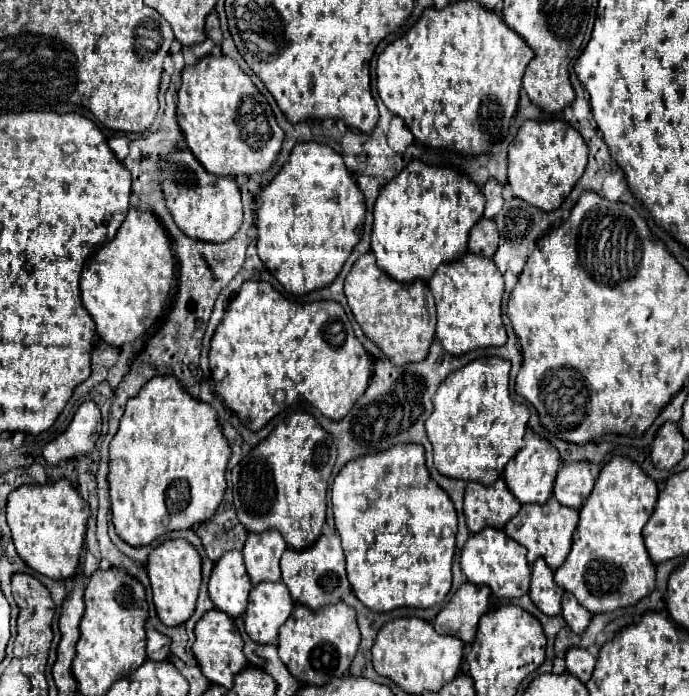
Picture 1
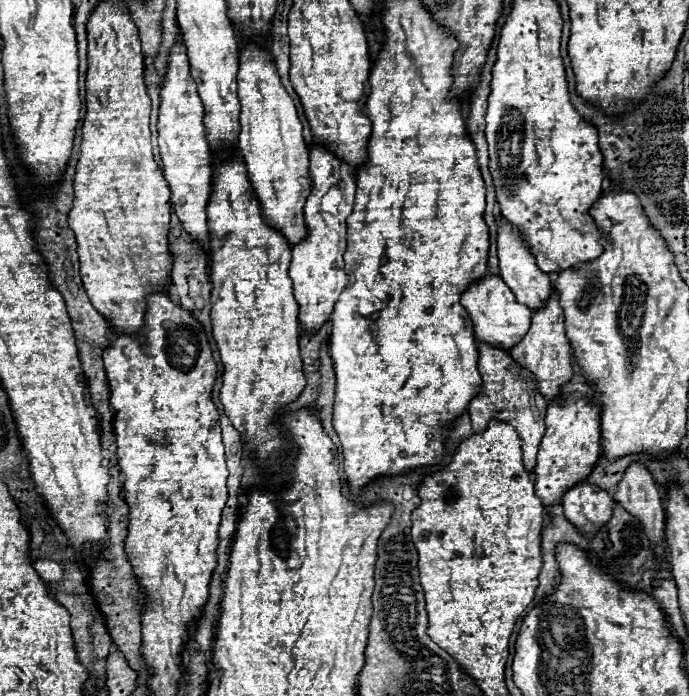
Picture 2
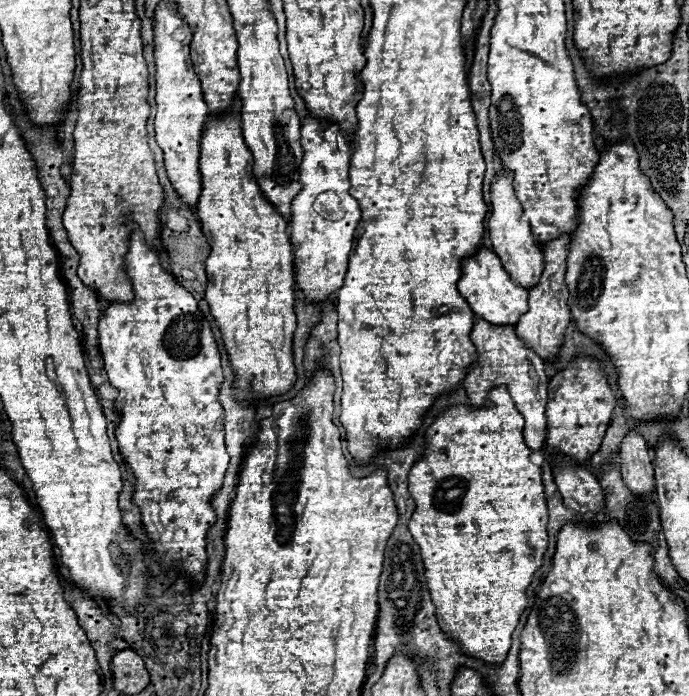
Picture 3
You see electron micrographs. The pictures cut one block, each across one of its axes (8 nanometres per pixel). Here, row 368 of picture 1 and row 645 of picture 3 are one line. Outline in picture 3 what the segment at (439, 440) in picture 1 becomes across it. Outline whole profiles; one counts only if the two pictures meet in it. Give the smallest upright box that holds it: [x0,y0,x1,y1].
[408,386,548,666]

